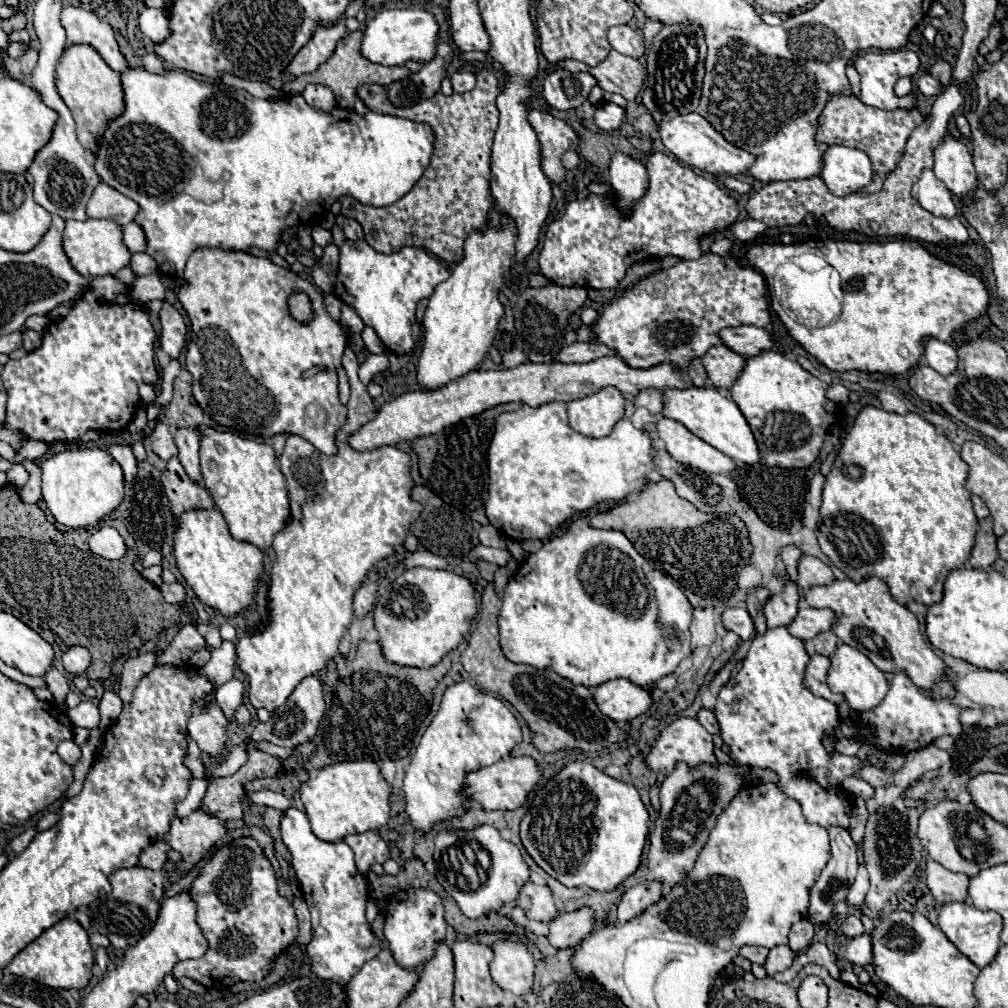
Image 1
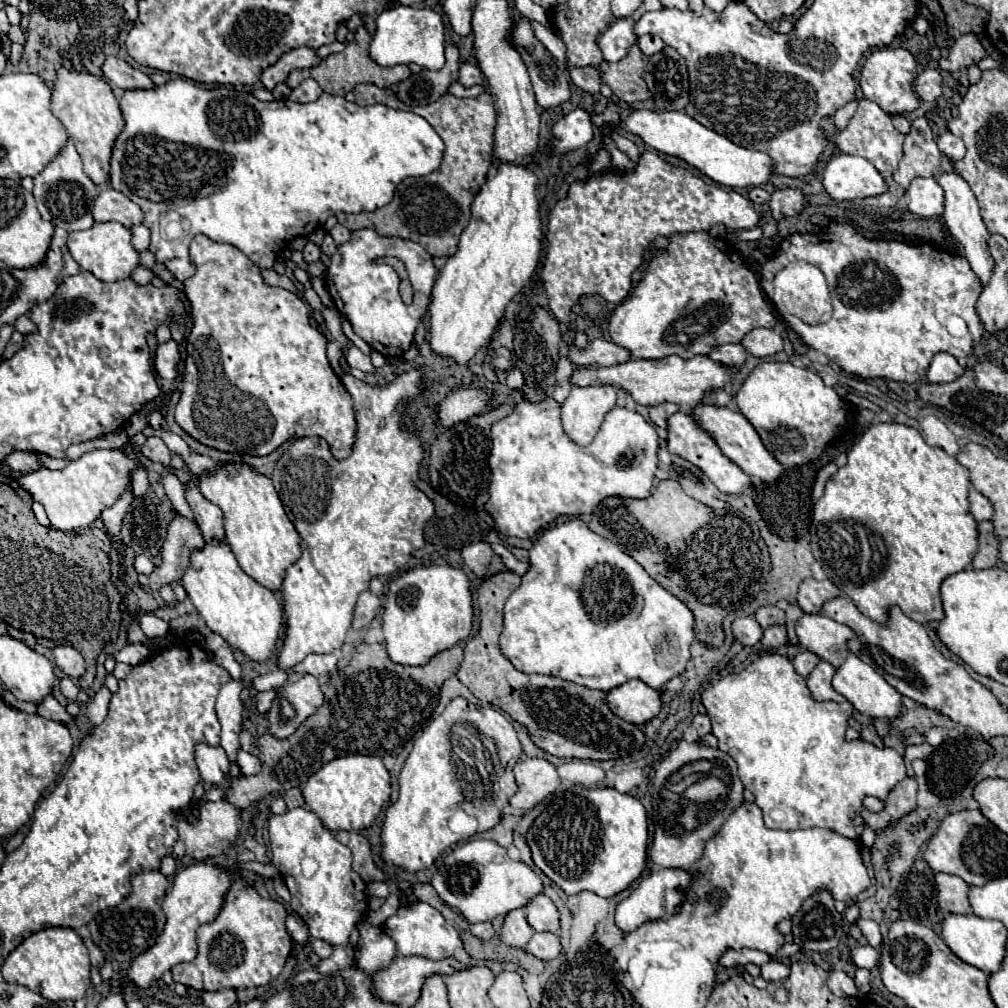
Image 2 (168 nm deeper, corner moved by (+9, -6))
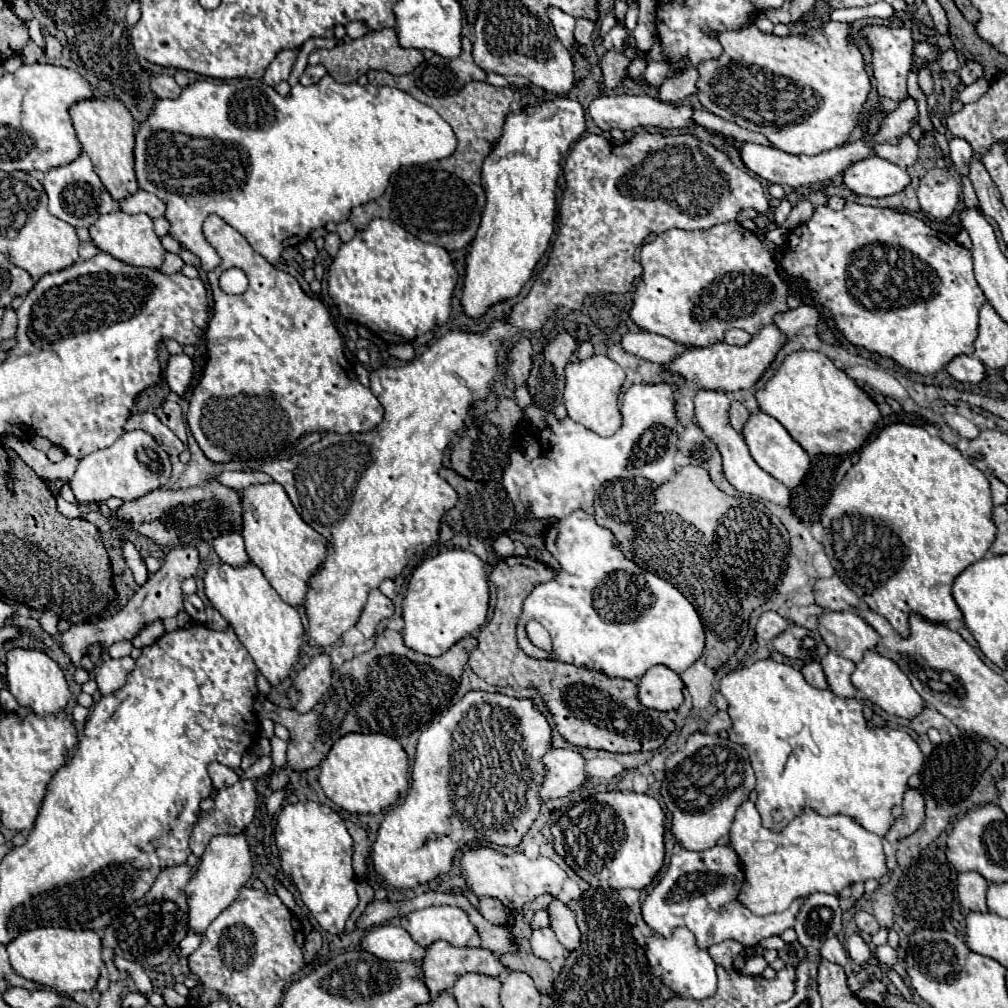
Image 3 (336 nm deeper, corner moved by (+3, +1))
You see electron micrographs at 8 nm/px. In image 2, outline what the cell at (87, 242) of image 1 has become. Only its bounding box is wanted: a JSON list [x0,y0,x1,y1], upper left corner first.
[67,222,139,282]

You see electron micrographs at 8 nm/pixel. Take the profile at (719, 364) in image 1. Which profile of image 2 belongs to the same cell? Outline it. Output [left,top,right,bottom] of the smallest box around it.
[709,344,747,370]

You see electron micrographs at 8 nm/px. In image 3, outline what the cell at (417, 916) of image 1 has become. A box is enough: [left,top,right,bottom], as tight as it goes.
[401,905,481,947]

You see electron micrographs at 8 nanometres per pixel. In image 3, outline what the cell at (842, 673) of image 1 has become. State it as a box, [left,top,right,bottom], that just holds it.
[851,651,925,719]

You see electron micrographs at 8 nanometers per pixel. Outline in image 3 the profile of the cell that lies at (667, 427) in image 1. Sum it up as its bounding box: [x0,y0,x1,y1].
[695,389,791,507]

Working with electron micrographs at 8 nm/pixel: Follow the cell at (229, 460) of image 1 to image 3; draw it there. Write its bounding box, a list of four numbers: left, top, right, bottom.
[241,483,329,607]

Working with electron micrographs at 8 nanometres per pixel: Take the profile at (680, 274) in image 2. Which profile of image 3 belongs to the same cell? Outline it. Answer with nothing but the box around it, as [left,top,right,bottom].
[631,221,793,347]

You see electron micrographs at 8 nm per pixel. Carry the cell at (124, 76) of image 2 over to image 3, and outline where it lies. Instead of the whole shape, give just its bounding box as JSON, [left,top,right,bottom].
[151,75,181,99]

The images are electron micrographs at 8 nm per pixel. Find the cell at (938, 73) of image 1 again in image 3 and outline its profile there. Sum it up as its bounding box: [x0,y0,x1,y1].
[959,61,983,85]

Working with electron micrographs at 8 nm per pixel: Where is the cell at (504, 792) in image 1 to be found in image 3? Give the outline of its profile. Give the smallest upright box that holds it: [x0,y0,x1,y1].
[541,749,587,799]

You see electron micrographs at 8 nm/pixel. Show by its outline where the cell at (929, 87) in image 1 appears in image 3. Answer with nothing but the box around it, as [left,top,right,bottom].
[939,49,959,73]

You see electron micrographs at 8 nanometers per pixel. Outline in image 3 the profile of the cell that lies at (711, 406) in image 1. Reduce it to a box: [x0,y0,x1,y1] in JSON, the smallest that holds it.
[745,413,811,487]

